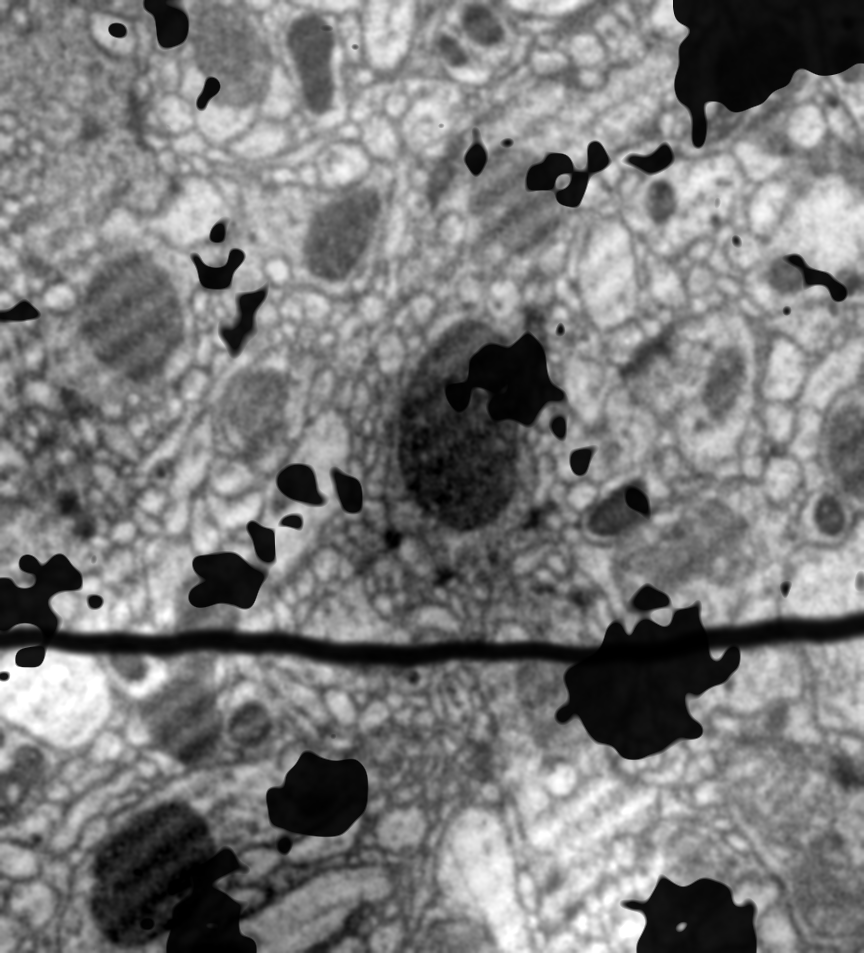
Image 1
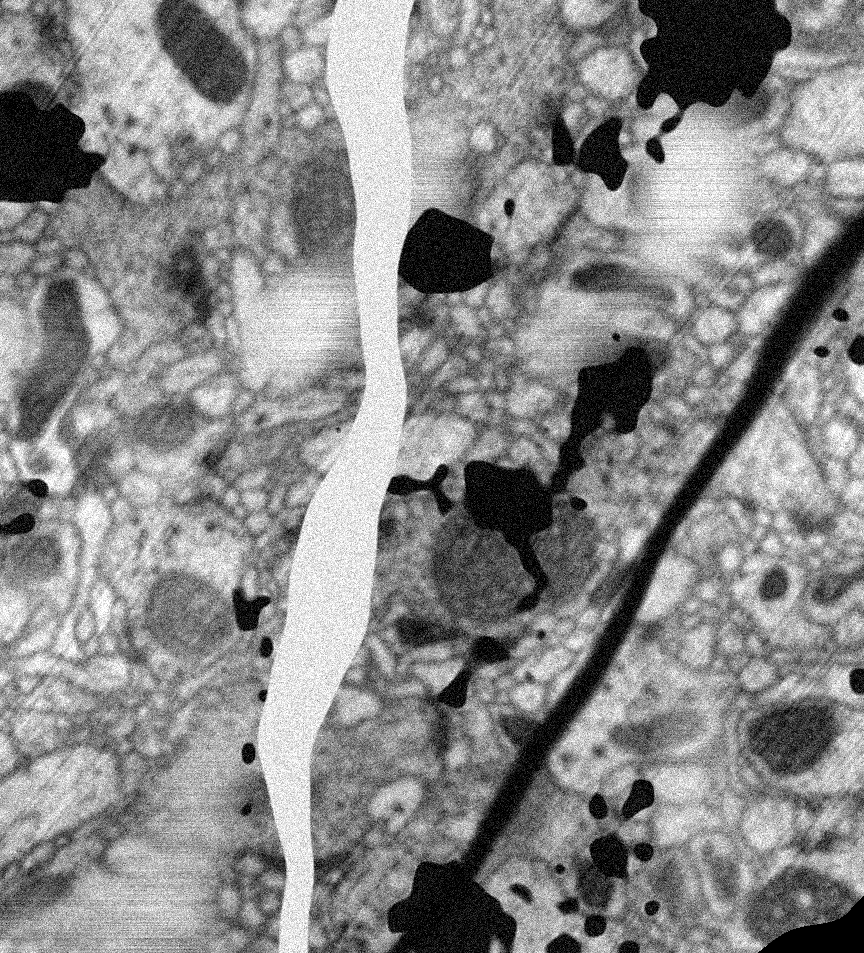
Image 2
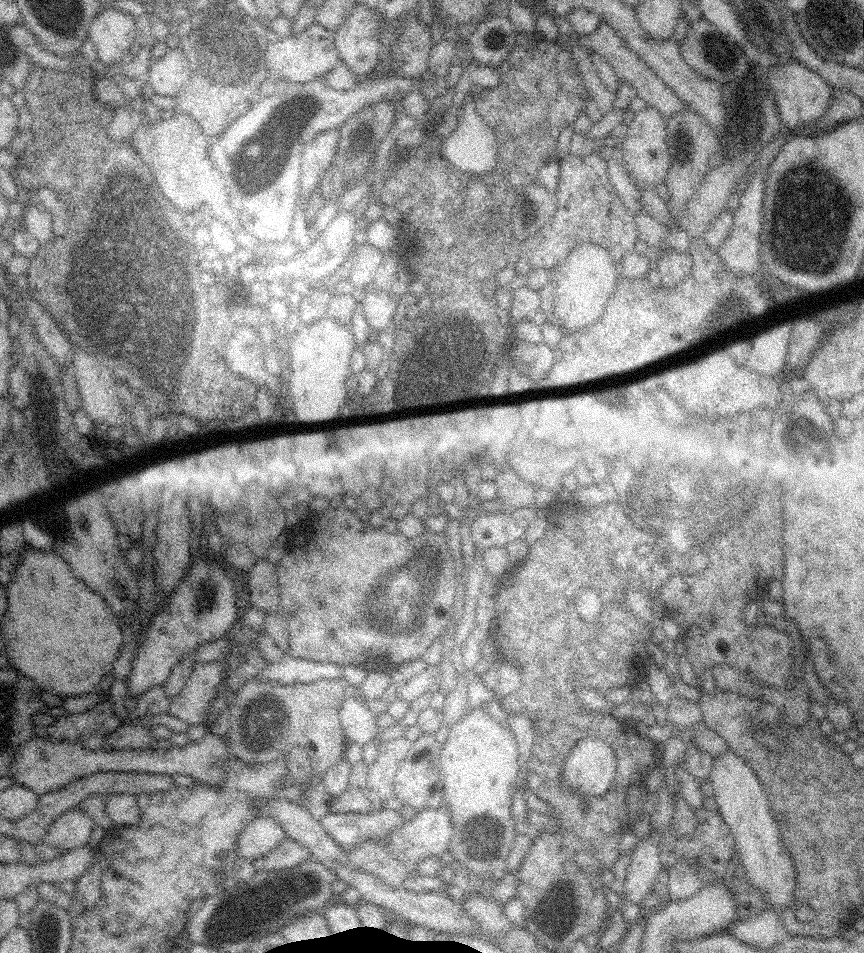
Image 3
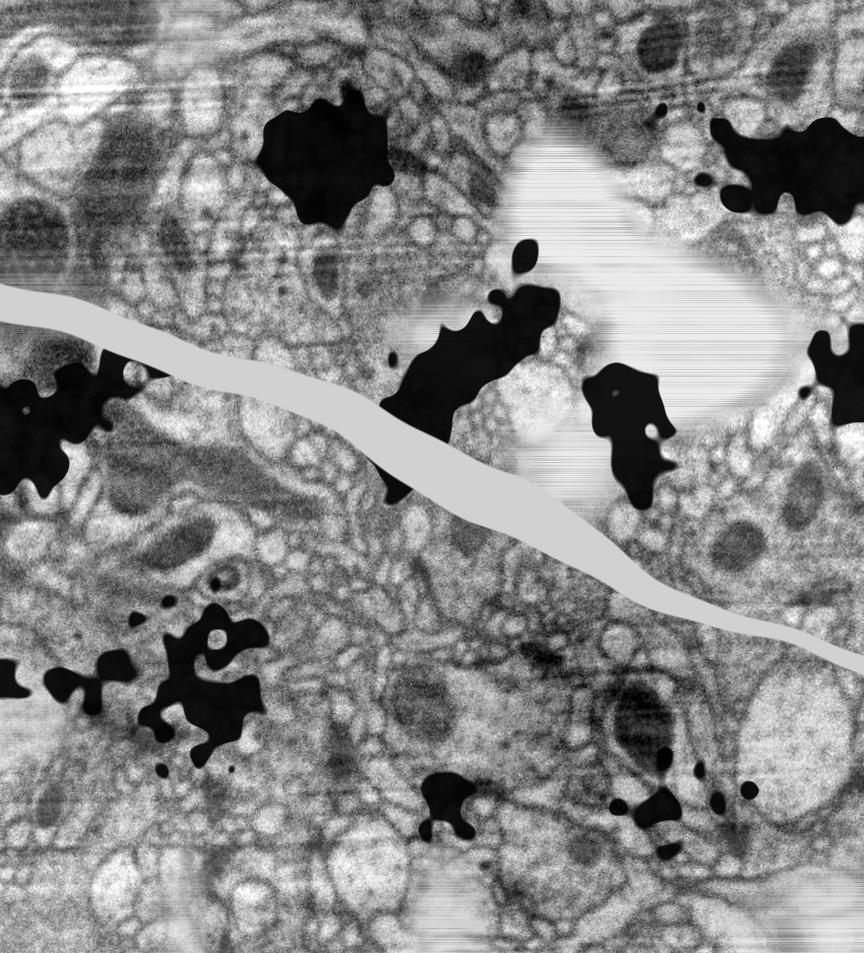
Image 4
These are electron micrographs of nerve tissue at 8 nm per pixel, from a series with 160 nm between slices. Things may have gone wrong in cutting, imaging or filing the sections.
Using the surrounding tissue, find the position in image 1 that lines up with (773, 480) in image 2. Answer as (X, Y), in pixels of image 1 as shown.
(578, 127)

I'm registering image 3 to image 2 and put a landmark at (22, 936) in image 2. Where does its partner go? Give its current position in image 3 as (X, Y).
(589, 917)

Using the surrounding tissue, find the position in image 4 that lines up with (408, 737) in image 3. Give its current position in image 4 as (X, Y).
(439, 874)

